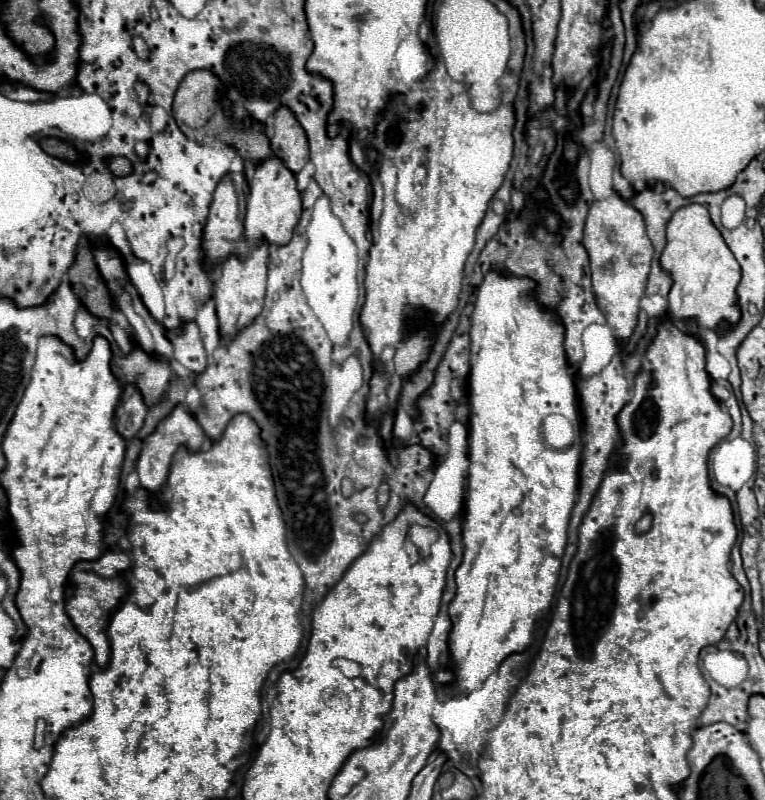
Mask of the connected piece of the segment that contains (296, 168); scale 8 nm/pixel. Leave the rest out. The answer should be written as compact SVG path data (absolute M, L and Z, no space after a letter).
M282 107L274 113L274 123L276 123L276 131L274 131L274 137L270 139L272 153L274 153L274 157L282 159L282 163L294 175L298 175L310 159L306 133L300 127L300 123L296 121L296 117L286 107Z

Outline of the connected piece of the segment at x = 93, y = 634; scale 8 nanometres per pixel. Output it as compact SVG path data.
M104 553L98 561L82 561L76 563L76 567L72 569L70 575L70 595L66 591L66 611L74 623L74 627L78 629L78 633L82 637L88 639L88 643L94 649L94 659L96 665L100 669L104 669L110 661L110 641L106 635L106 627L108 621L112 617L112 613L118 609L118 605L122 603L124 595L128 593L128 585L122 579L122 573L128 571L132 565L130 557L126 553Z

